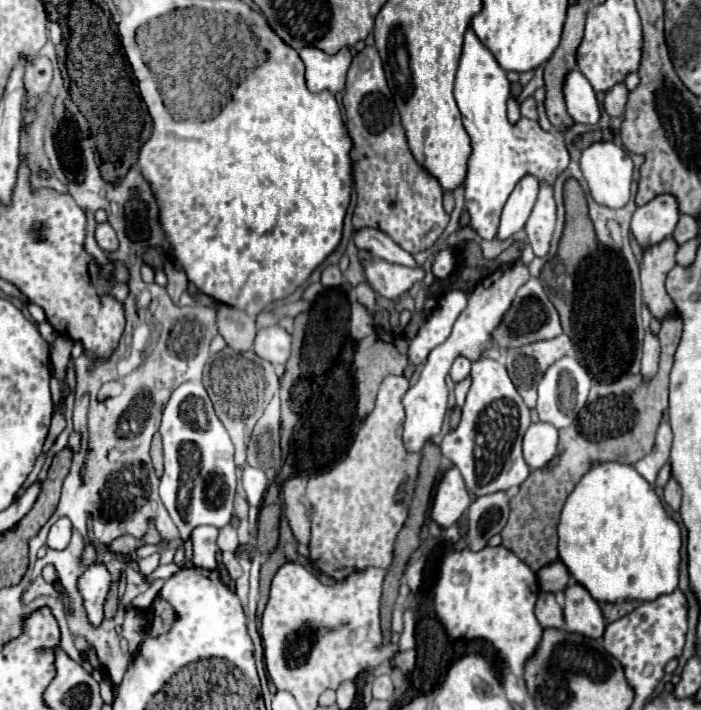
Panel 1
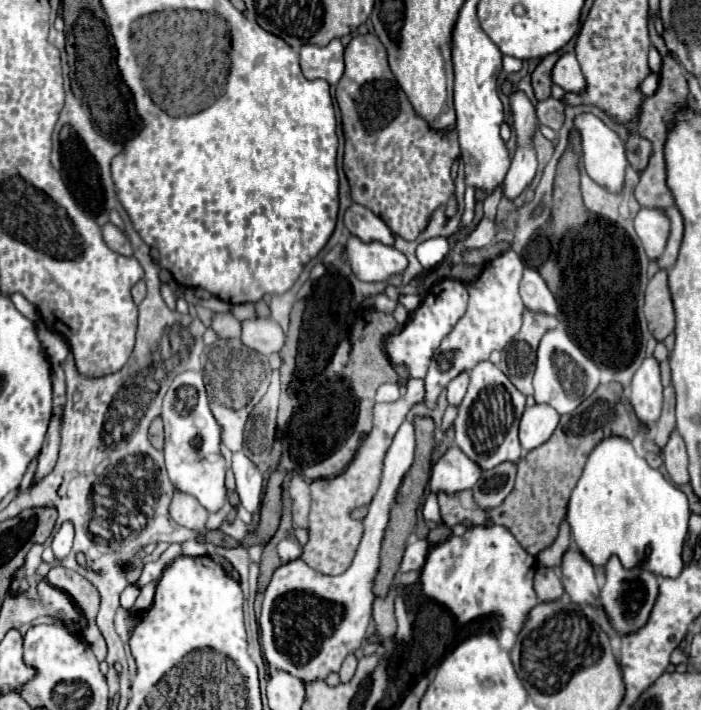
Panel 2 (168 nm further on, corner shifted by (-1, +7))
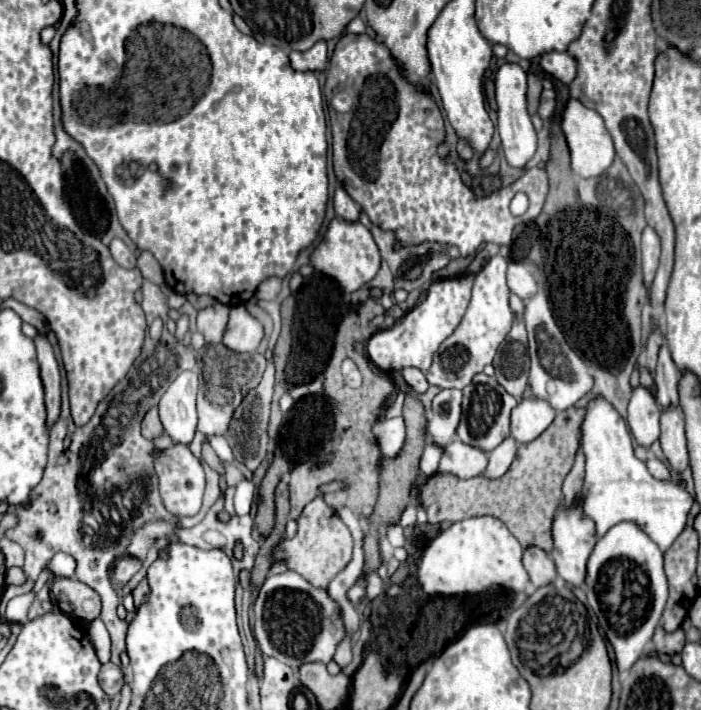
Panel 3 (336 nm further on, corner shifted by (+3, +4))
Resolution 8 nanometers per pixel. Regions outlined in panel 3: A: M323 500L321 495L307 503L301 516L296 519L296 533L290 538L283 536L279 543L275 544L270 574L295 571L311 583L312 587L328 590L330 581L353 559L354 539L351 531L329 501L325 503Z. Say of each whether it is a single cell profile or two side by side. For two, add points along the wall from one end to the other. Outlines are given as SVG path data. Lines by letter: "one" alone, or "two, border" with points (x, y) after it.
A: one

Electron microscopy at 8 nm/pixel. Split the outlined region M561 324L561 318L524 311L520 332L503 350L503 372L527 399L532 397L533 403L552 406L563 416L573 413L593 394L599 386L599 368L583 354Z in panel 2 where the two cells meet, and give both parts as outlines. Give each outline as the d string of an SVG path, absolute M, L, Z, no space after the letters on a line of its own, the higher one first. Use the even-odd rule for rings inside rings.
M524 311L520 332L503 350L503 372L527 399L534 395L532 381L541 339L561 324L561 318Z
M558 326L546 332L537 349L533 376L532 402L552 406L560 416L573 413L599 386L599 368L591 362L576 342L568 335L567 328Z

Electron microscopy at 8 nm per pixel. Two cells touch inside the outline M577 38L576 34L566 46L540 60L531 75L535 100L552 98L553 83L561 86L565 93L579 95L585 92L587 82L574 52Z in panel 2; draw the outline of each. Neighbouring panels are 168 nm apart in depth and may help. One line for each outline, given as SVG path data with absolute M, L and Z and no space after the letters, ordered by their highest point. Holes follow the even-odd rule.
M578 35L571 37L571 41L563 46L563 48L557 50L557 52L552 53L551 55L545 56L540 61L540 64L537 65L535 70L532 72L531 81L533 85L533 90L535 92L534 99L537 101L547 100L547 98L552 98L551 92L553 82L551 79L551 73L557 60L563 56L563 54L574 51L574 46L576 44Z
M574 51L567 52L557 60L551 73L554 84L561 86L565 93L582 94L587 88L585 75Z

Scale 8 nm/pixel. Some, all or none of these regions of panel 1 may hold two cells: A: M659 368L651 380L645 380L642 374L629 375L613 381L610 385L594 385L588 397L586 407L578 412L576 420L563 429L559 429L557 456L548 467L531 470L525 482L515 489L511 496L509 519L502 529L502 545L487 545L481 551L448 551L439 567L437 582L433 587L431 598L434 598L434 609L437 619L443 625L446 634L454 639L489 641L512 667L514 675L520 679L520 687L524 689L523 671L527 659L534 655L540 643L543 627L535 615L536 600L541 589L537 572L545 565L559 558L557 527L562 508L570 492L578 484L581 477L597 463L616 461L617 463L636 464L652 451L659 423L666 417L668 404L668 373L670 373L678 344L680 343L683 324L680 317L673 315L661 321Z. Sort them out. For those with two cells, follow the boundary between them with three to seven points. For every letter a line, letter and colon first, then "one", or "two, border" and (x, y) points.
A: two, border (502, 544), (519, 558), (536, 572)

